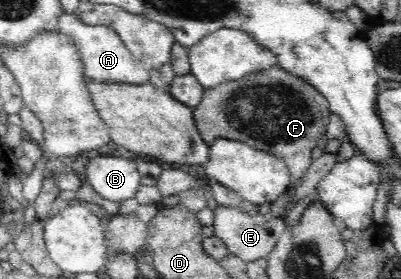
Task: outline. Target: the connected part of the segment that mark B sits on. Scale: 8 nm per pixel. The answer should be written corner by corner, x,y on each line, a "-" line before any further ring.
99,155
85,166
86,180
102,199
122,202
136,198
142,176
136,161
113,155

